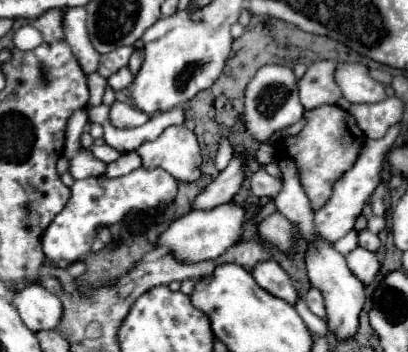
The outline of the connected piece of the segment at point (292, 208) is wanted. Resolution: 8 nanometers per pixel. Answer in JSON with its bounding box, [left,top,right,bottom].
[260,157,318,243]

